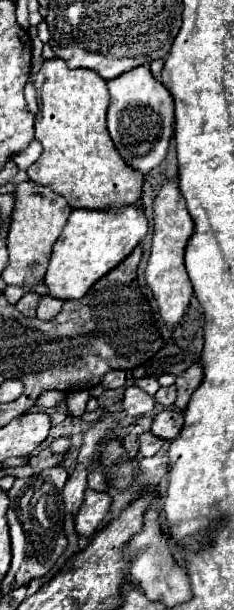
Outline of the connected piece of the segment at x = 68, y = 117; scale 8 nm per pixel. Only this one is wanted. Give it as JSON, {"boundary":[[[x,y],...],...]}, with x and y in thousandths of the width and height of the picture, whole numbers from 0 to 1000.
{"boundary":[[[231,95],[179,105],[137,128],[162,154],[154,230],[179,236],[179,256],[111,279],[154,302],[205,302],[231,315],[274,321],[299,341],[453,344],[564,338],[607,325],[615,285],[556,279],[504,252],[462,210],[462,141],[393,115],[299,115],[274,98]]]}

